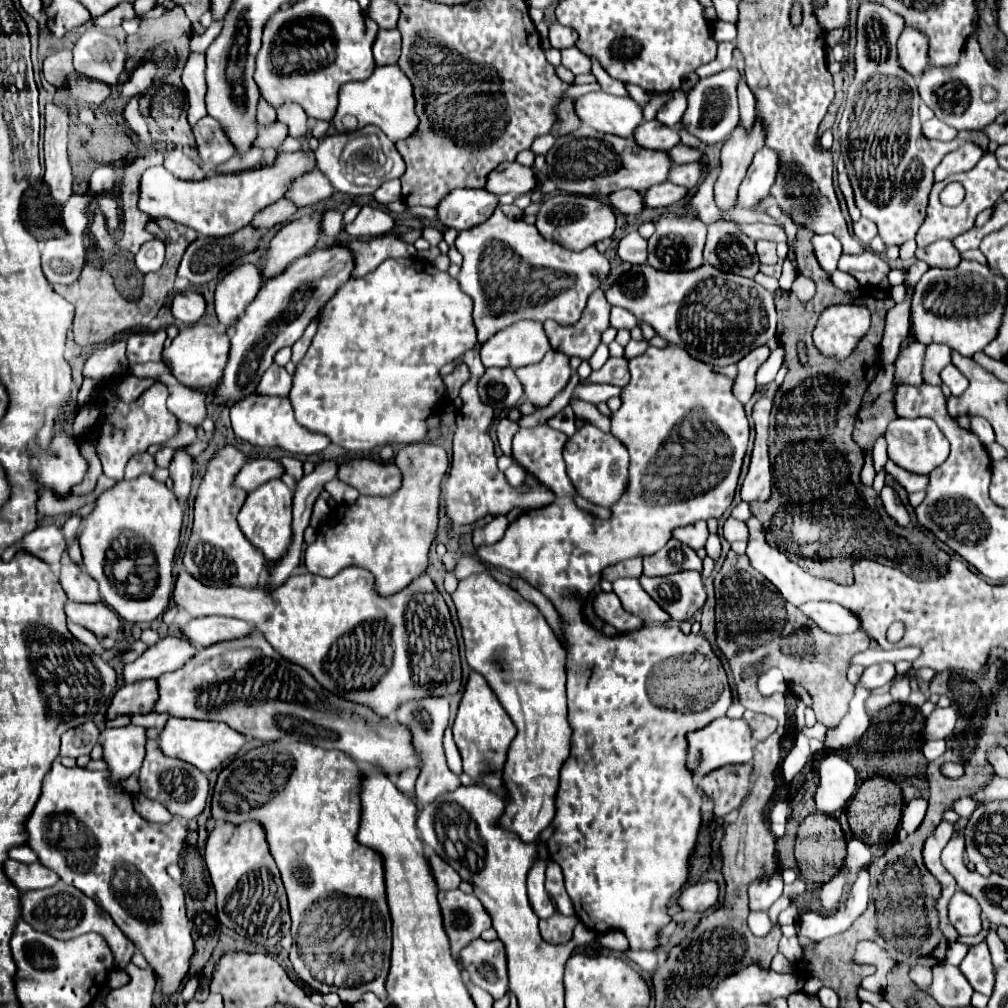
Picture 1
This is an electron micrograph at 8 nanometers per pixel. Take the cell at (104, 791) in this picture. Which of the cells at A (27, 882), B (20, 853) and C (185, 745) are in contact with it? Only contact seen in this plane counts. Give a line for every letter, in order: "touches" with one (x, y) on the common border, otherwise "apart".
A: touches (48, 869)
B: touches (32, 851)
C: apart

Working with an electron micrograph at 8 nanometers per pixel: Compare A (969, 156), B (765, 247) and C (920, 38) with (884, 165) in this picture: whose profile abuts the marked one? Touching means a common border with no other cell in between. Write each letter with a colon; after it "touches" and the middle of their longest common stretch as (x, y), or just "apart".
A: touches (941, 161)
B: apart
C: touches (898, 57)

